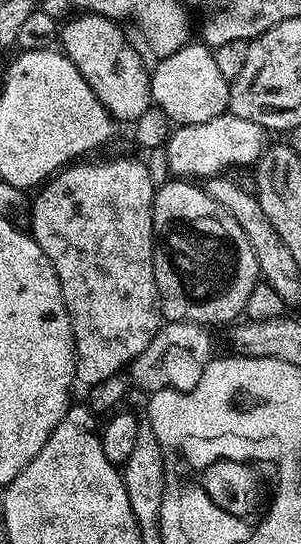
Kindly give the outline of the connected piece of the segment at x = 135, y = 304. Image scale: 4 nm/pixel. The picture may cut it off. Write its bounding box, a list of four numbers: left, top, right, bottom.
[30,158,162,388]

